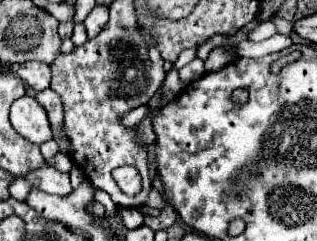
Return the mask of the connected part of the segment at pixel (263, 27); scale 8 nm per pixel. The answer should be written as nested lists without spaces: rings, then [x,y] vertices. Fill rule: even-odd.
[[[261,21],[255,29],[251,29],[249,39],[251,39],[251,41],[263,41],[263,39],[275,35],[275,33],[277,33],[277,27],[275,27],[273,21]]]

